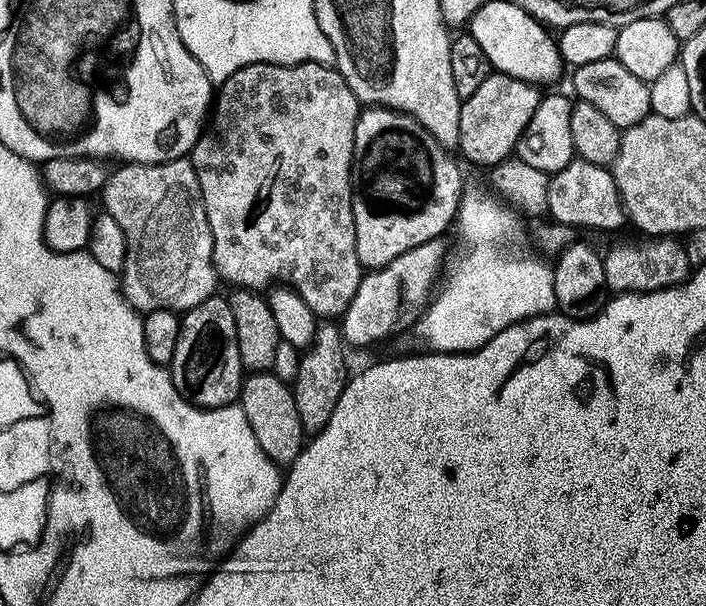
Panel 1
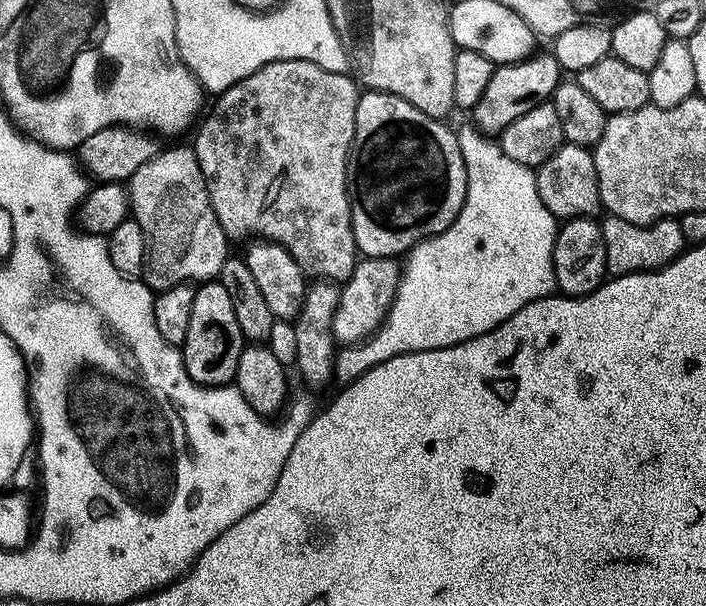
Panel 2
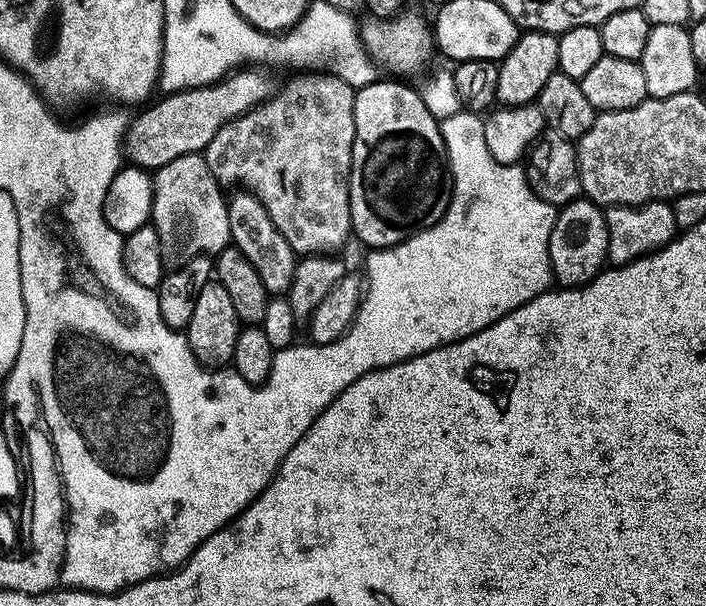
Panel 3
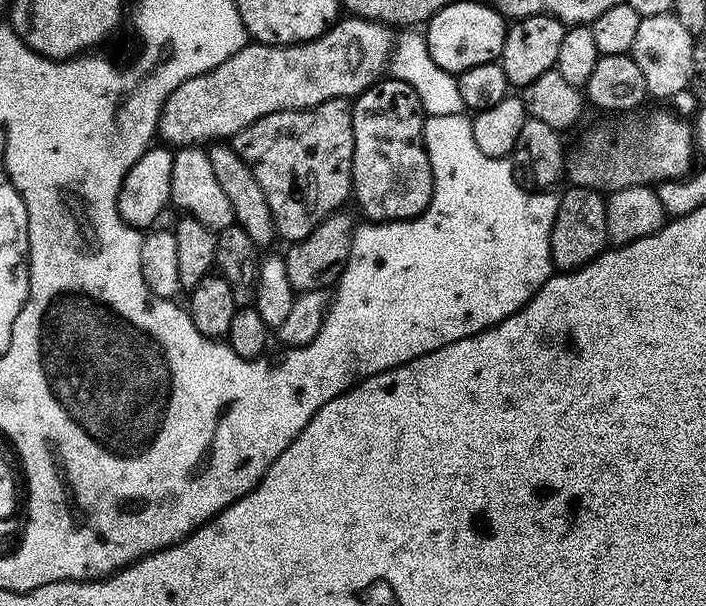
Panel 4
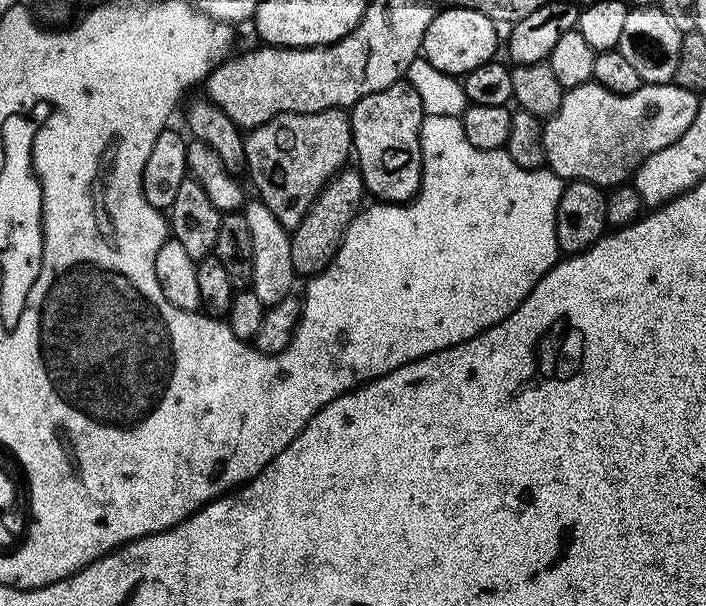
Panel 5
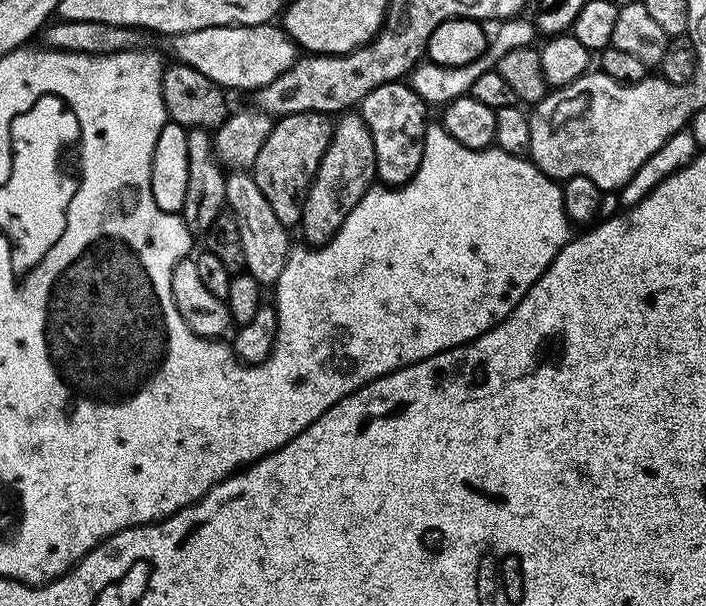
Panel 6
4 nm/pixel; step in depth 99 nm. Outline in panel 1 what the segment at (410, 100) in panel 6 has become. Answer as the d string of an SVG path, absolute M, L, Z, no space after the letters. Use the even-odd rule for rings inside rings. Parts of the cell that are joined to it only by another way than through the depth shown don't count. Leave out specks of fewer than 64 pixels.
M368 106L363 109L356 123L354 130L354 187L352 190L352 209L354 210L354 234L356 235L356 249L358 250L358 262L361 269L371 270L379 269L387 266L394 258L398 258L400 254L404 254L408 250L414 249L414 246L420 246L424 242L430 242L431 239L438 239L445 235L444 231L448 227L453 227L454 221L457 219L460 211L460 201L466 191L466 183L464 184L464 176L460 173L460 168L456 165L457 157L453 155L449 149L437 142L434 134L430 134L423 126L414 118L410 118L404 112L395 112L389 108L377 108Z

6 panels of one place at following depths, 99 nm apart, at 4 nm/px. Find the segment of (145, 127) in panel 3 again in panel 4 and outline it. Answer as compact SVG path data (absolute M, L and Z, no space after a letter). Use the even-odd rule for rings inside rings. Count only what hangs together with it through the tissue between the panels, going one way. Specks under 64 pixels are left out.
M350 15L337 19L321 36L307 40L304 44L281 46L245 43L238 54L226 58L226 62L214 66L214 70L206 74L186 78L186 82L182 82L168 95L162 113L163 127L168 127L164 136L169 141L165 141L176 150L192 145L204 146L209 142L224 142L266 114L294 112L298 108L313 108L327 100L355 98L385 75L393 47L394 32L389 25Z

